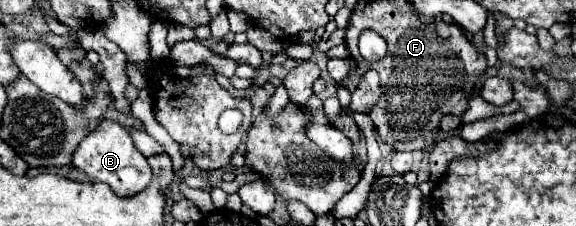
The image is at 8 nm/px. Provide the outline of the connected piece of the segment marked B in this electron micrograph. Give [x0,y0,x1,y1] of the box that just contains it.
[72,120,152,196]

